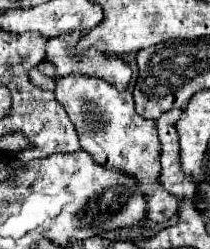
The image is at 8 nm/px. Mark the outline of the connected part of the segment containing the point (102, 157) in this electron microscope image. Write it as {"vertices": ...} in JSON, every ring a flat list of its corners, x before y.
{"vertices":[[50,61,38,63,40,73,52,77,56,81,56,101,66,109,70,121,80,139,82,151,90,153,94,163,102,167,110,167,132,175,140,187,140,193,148,201,146,217,154,223,164,223,174,217,180,209,180,199,168,193,160,183,160,139,156,131,156,119,144,119,134,111,132,93,118,91,114,85,104,79,70,73,64,77,56,77,54,65]]}

